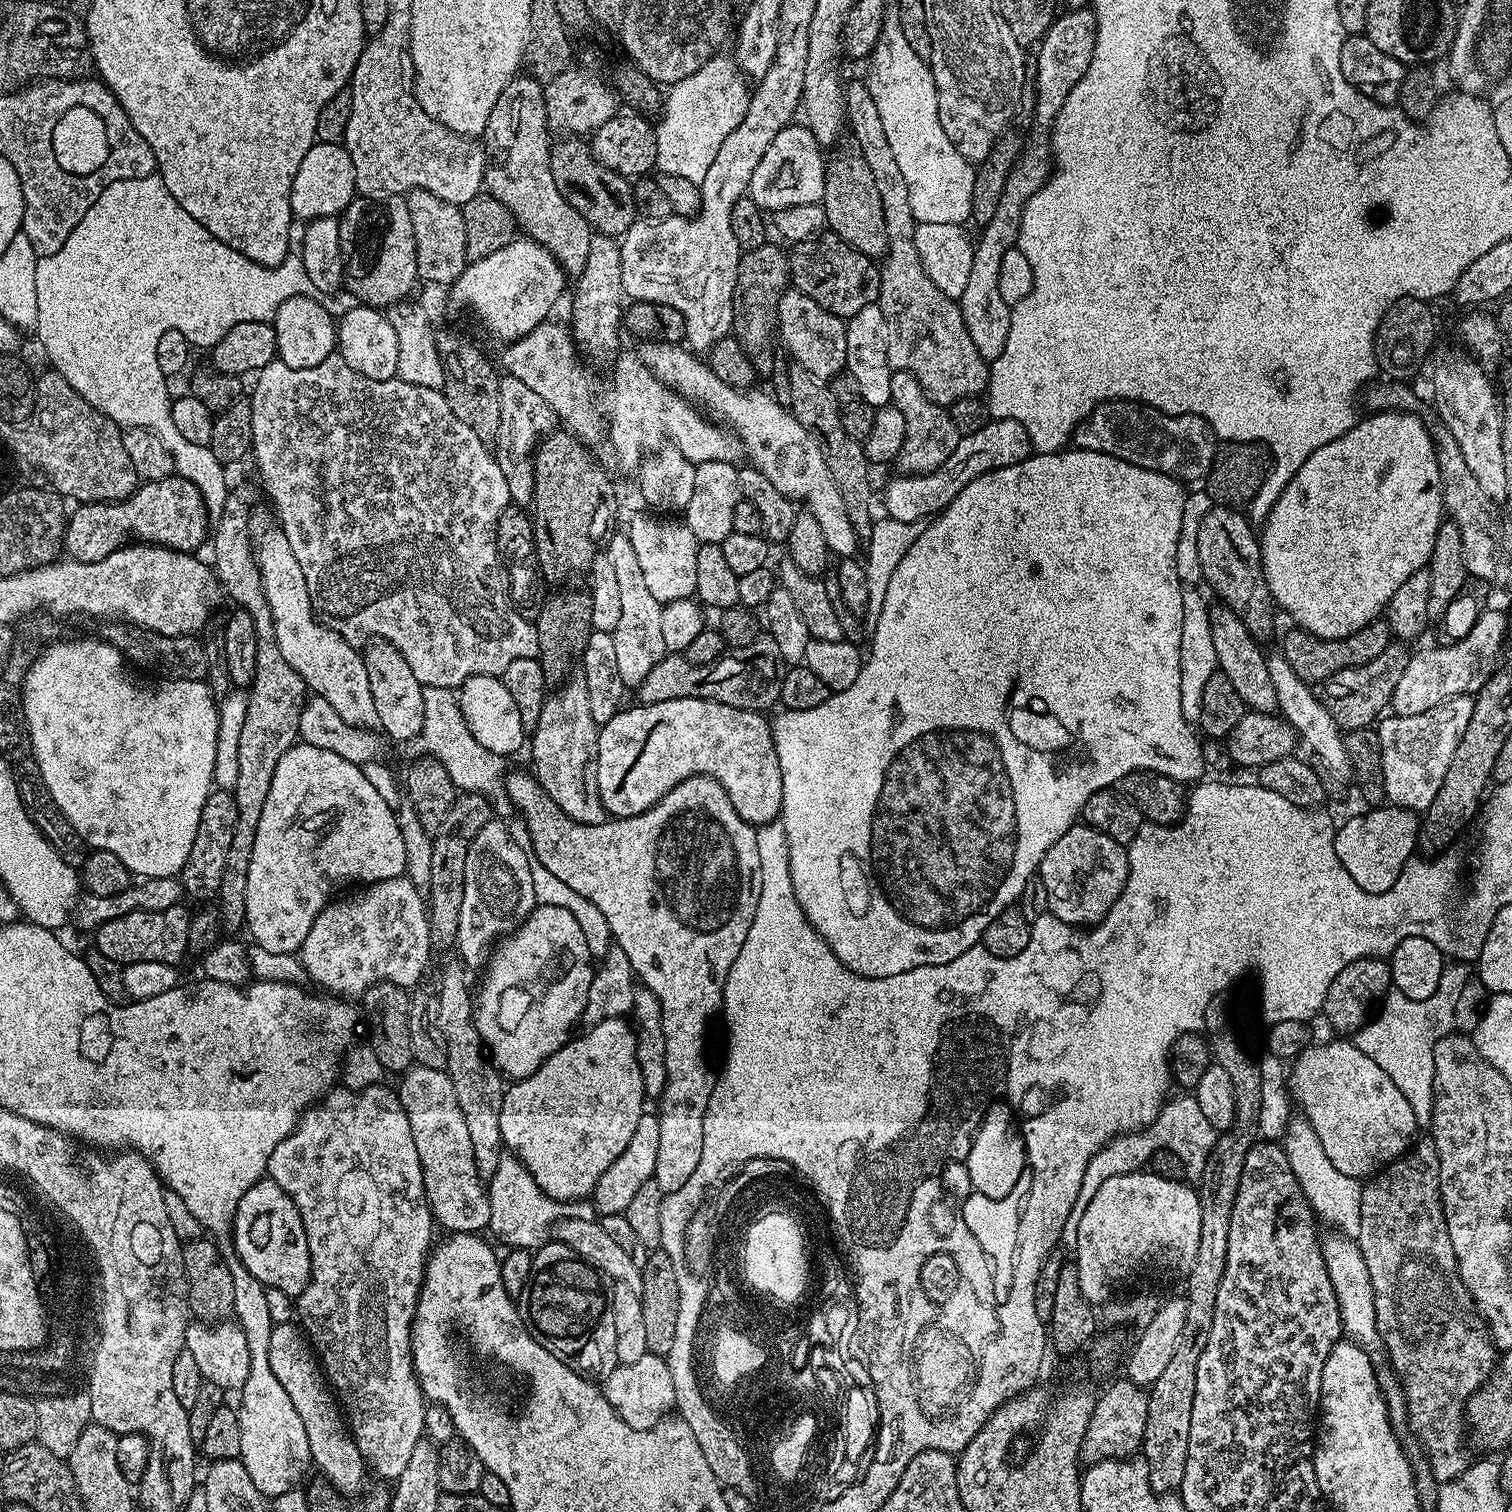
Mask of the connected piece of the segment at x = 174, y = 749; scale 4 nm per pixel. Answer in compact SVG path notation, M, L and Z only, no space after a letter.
M107 639L100 640L64 640L61 644L45 647L40 655L32 661L24 679L24 713L32 739L32 749L36 755L38 766L42 770L42 778L46 782L46 790L54 798L58 810L66 814L70 826L84 839L89 849L109 852L126 866L136 878L179 877L184 869L186 858L190 858L190 846L194 846L194 834L198 834L198 822L202 818L202 806L206 806L206 798L214 791L214 754L218 746L218 722L220 709L218 701L212 696L204 680L170 680L157 679L157 684L148 680L139 680L135 676L127 660Z

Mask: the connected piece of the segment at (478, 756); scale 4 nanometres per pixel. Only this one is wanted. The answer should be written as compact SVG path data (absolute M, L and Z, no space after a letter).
M424 687L422 694L422 730L420 743L425 747L427 755L435 757L446 767L459 791L476 792L490 801L493 813L506 818L512 812L512 803L505 789L509 761L507 757L486 750L476 738L470 734L461 716L461 708L457 693L446 687Z

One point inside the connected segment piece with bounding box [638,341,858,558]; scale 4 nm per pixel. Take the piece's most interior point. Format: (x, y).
(779, 447)

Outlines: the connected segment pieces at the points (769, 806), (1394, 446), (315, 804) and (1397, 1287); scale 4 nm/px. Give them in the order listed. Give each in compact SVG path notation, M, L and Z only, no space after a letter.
M674 698L670 702L640 704L635 707L636 708L631 708L631 706L625 707L618 714L614 714L614 718L610 718L610 722L599 725L599 732L597 734L597 752L594 757L594 791L597 796L600 797L604 811L606 811L609 817L625 820L631 816L642 814L646 810L650 810L650 806L654 806L659 802L667 792L674 790L674 786L678 786L678 782L682 782L691 776L709 776L718 781L722 786L722 790L726 790L730 802L734 802L734 808L738 810L738 814L746 823L753 826L759 826L762 824L770 824L781 819L782 770L778 766L778 750L774 746L772 725L767 715L751 712L750 710L738 710L734 706L726 706L722 702L703 700L702 698Z
M1385 410L1372 412L1368 417L1357 419L1356 424L1342 438L1334 438L1334 442L1326 442L1290 478L1290 482L1282 490L1278 502L1270 510L1267 520L1263 521L1262 531L1259 533L1260 561L1266 582L1270 586L1275 607L1280 608L1293 620L1297 629L1314 634L1323 640L1341 640L1366 626L1372 620L1381 619L1382 613L1387 609L1390 598L1400 589L1402 582L1410 578L1418 570L1427 568L1428 561L1432 559L1434 538L1438 534L1440 525L1445 519L1444 510L1444 483L1440 481L1440 467L1436 461L1436 443L1432 440L1429 425L1423 424L1416 417L1415 411L1402 412L1399 410Z
M303 742L293 745L274 770L274 782L270 782L270 794L266 794L266 806L262 806L258 834L254 834L254 854L250 854L250 878L246 878L246 932L253 936L251 939L254 943L273 954L299 953L302 942L306 942L306 934L310 934L310 926L314 926L314 918L318 918L324 905L333 899L332 880L337 879L337 884L344 886L348 878L369 884L403 875L407 871L405 842L397 813L391 808L391 803L382 798L377 788L367 781L361 765L346 762L330 750L319 749Z
M1417 1139L1403 1156L1381 1168L1361 1187L1358 1243L1366 1270L1370 1270L1380 1344L1388 1351L1391 1371L1404 1392L1404 1404L1408 1407L1407 1427L1412 1427L1424 1451L1423 1459L1432 1471L1433 1481L1458 1478L1470 1465L1466 1405L1495 1370L1498 1350L1488 1335L1484 1317L1476 1311L1472 1295L1458 1274L1454 1248L1446 1230L1444 1204L1440 1201L1440 1159L1431 1139Z

